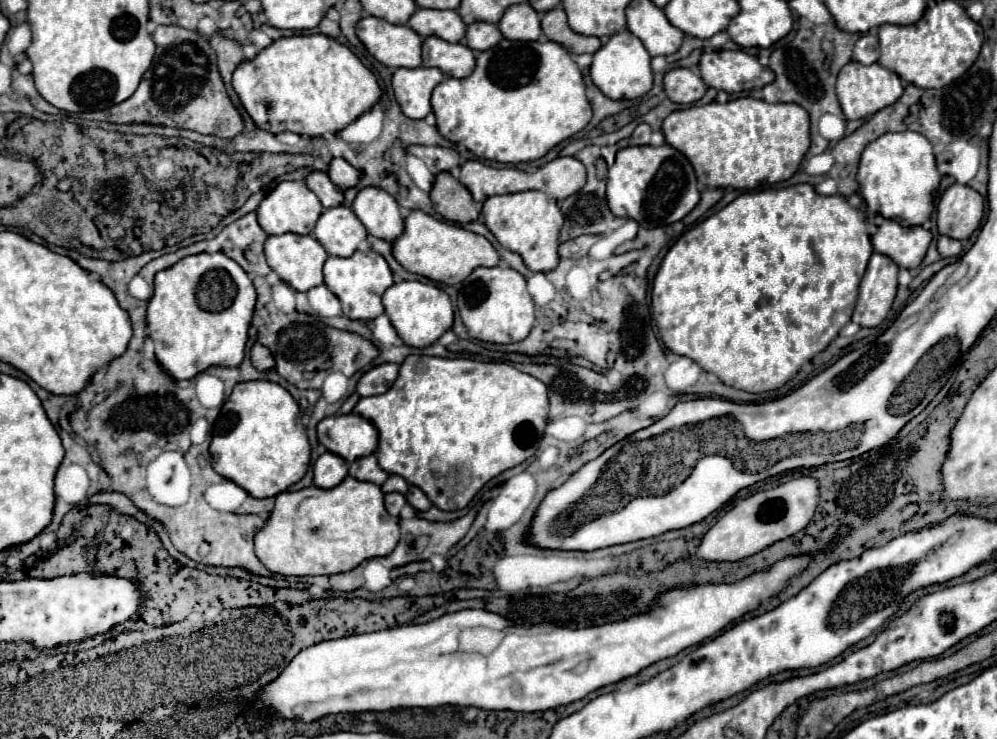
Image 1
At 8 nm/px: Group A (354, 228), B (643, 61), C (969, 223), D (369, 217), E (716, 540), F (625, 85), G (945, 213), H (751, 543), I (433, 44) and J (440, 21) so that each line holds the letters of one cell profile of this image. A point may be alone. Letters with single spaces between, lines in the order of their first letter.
A
B F
C G
D
E H
I
J

